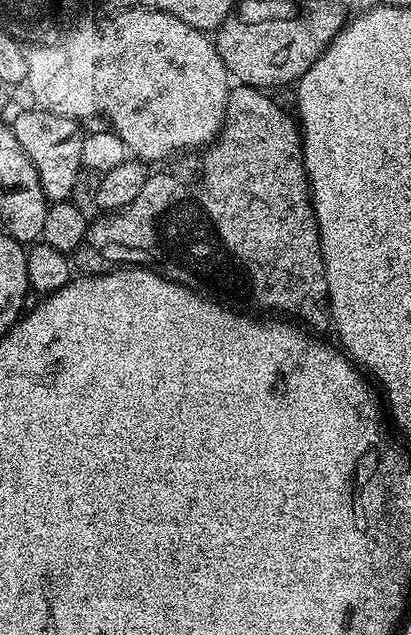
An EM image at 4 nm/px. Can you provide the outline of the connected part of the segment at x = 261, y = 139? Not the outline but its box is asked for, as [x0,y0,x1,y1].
[71,87,331,330]

